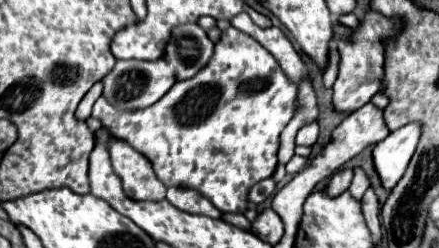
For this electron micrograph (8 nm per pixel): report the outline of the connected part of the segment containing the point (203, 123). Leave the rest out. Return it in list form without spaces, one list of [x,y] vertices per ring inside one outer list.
[[[230,28],[222,32],[210,62],[194,78],[176,82],[160,102],[136,112],[118,112],[116,108],[112,110],[104,96],[100,96],[92,116],[100,118],[114,136],[126,140],[132,148],[144,154],[164,186],[192,188],[206,196],[220,212],[240,214],[248,208],[250,188],[256,182],[270,178],[276,170],[278,138],[292,118],[292,102],[296,94],[298,88],[280,70],[276,58],[252,36]]]

